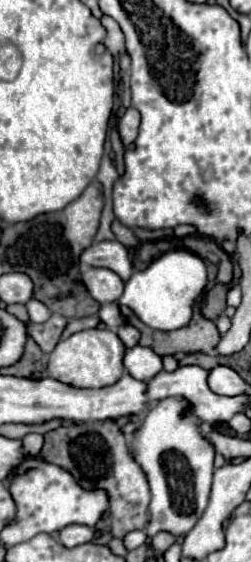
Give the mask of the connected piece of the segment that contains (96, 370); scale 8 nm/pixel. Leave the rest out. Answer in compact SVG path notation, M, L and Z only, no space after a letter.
M86 329L86 331L74 333L72 337L60 341L54 347L54 351L48 355L48 375L60 383L70 385L70 387L80 387L80 389L108 387L108 385L116 383L124 373L124 363L122 363L124 353L126 353L126 347L114 331L110 331L110 329Z

